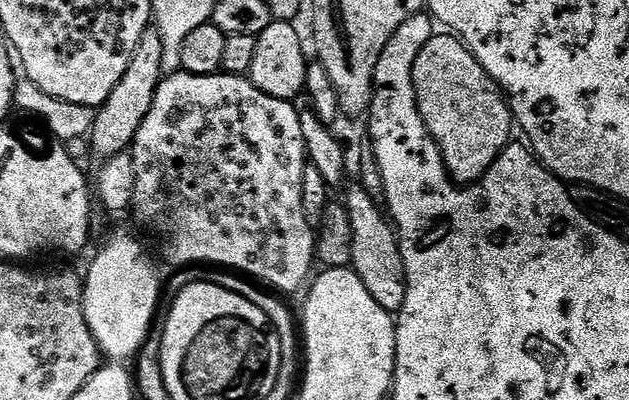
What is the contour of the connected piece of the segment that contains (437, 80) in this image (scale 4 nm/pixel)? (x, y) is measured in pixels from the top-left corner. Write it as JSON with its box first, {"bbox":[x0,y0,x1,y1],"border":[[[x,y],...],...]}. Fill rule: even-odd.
{"bbox":[412,33,515,185],"border":[[[449,33],[434,34],[420,50],[412,77],[417,109],[442,151],[450,178],[459,185],[477,182],[512,138],[515,120],[504,92],[469,48]]]}

